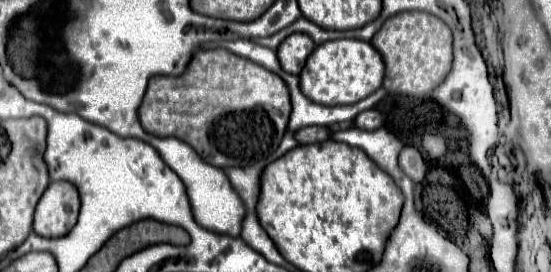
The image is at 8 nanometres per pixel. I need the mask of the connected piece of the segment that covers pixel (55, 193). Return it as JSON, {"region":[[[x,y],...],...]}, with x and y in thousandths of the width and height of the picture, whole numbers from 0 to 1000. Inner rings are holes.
{"region":[[[93,665],[71,732],[60,842],[78,871],[111,871],[129,849],[143,790],[143,702],[125,665]]]}

